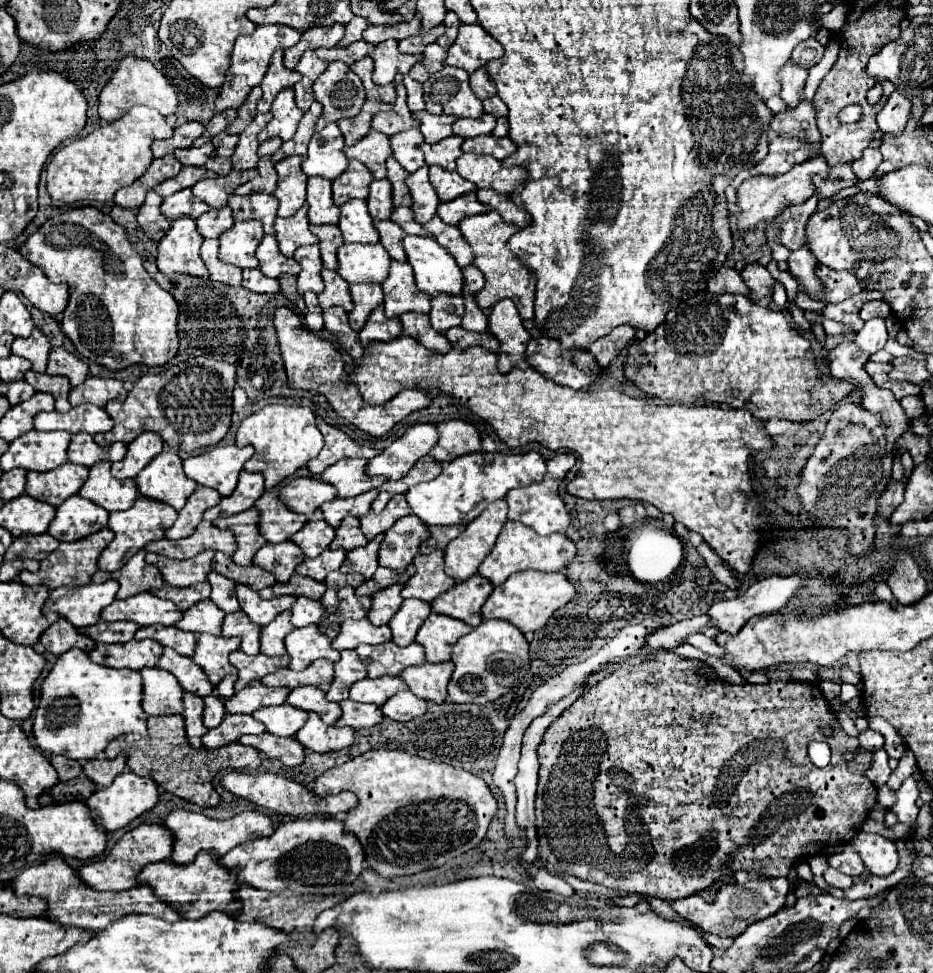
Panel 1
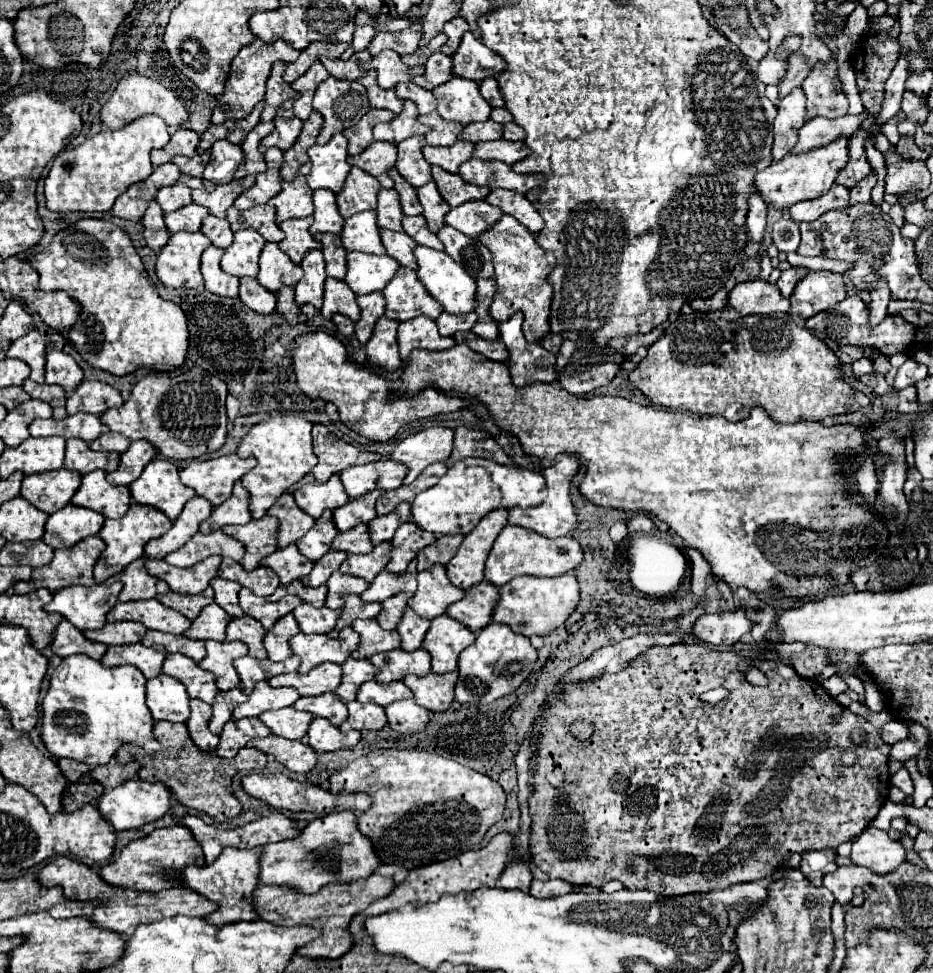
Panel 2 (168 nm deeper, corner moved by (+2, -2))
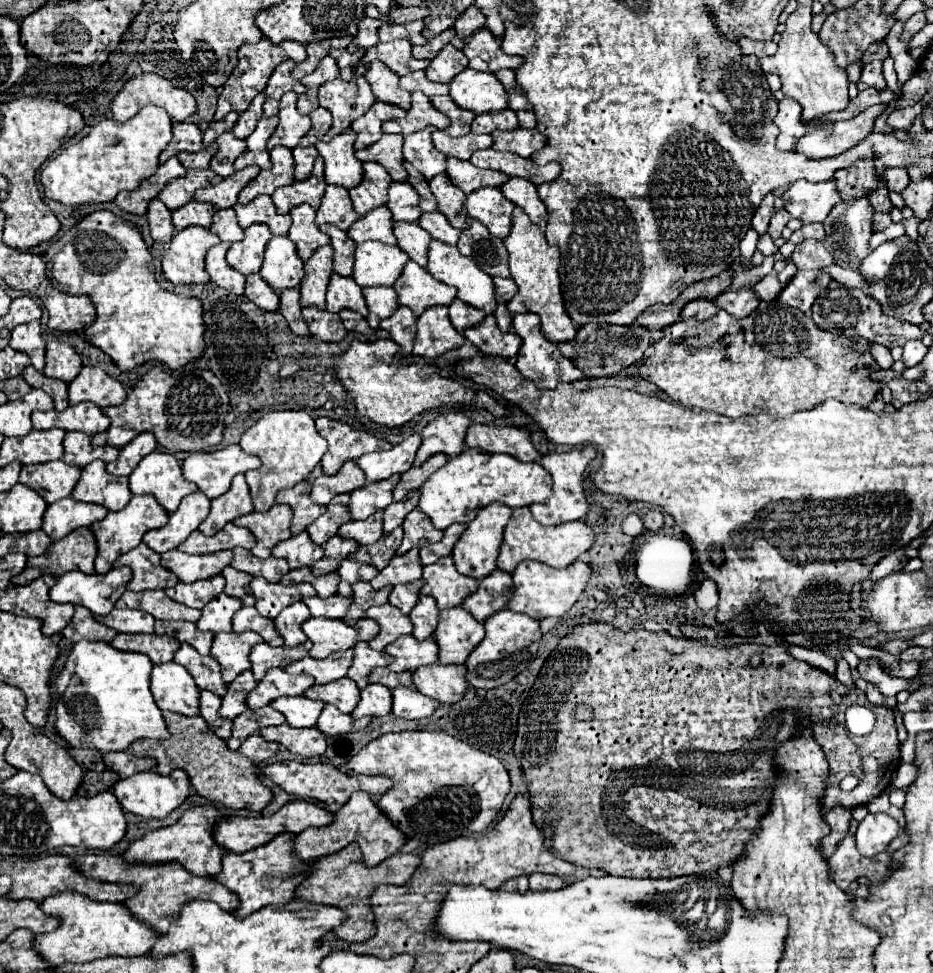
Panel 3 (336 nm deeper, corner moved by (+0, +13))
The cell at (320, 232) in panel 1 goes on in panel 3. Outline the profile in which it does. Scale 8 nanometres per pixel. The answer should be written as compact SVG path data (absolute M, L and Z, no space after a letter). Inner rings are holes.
M330 224L320 226L322 232L326 232L332 240L332 248L334 248L334 272L340 276L352 276L354 272L354 250L356 244L348 238L346 232L342 232L340 228L334 228Z

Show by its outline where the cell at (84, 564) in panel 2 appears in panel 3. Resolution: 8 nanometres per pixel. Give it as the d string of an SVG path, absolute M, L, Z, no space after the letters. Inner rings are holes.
M78 528L78 530L70 532L66 538L58 540L58 542L52 542L50 548L42 556L28 558L24 572L14 576L12 584L14 586L26 586L32 580L40 578L42 574L50 574L50 576L58 578L58 576L62 576L70 570L80 570L84 574L94 574L94 558L96 558L96 538L94 538L94 534L90 532L90 528Z

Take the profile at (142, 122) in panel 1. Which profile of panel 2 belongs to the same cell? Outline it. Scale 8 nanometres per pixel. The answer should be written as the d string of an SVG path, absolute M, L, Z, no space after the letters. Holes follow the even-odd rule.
M144 115L118 131L106 129L88 137L82 145L62 151L50 167L44 193L50 211L110 211L116 197L132 183L144 181L152 173L150 151L170 141L166 123L156 115Z

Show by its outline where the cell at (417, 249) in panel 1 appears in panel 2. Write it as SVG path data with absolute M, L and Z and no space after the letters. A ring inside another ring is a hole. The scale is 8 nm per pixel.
M418 245L414 249L414 257L418 261L418 279L426 287L426 291L444 307L448 313L468 313L474 311L474 293L476 293L476 281L468 277L468 273L446 253L446 251L436 251L424 245Z

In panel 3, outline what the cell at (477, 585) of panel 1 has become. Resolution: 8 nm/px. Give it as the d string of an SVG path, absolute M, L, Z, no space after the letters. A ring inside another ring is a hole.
M494 570L490 576L480 580L480 588L476 596L468 596L464 600L464 608L478 620L486 622L492 614L502 610L512 598L512 576L504 570Z

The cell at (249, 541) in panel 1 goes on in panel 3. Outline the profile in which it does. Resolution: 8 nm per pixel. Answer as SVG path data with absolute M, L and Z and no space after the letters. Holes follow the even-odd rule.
M274 504L268 512L252 512L234 520L236 526L244 526L254 534L256 546L252 554L256 558L268 558L278 542L290 538L290 522L292 508L288 504Z

